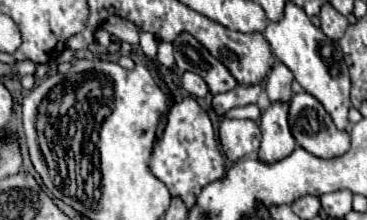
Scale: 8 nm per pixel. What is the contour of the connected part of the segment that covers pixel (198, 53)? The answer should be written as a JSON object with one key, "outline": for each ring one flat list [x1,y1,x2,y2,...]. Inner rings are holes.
{"outline":[[179,34,173,40,173,48,177,70,189,70,199,74,207,82,211,94,221,94,237,86,237,80,231,76,231,72,217,58,213,58,209,50,191,34]]}

